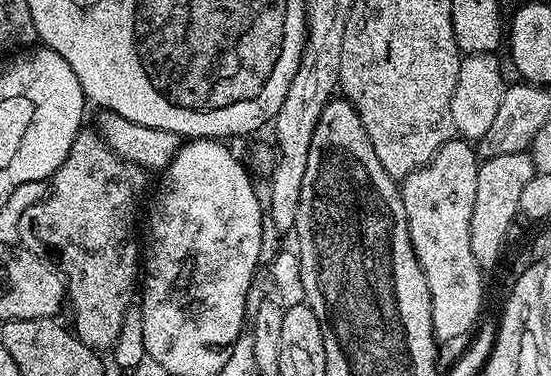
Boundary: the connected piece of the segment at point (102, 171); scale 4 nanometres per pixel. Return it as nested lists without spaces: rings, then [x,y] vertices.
[[[82,129],[78,131],[63,165],[59,165],[59,169],[51,176],[51,186],[48,188],[45,198],[39,200],[35,205],[31,205],[31,209],[27,209],[27,213],[23,213],[23,217],[19,217],[20,246],[27,248],[28,251],[36,255],[48,257],[55,264],[57,270],[61,272],[67,288],[67,307],[68,310],[73,310],[71,330],[79,341],[83,341],[83,345],[87,345],[92,351],[98,353],[108,352],[117,344],[117,338],[123,329],[123,317],[130,307],[134,306],[135,296],[139,291],[139,264],[143,259],[143,251],[140,246],[137,248],[137,210],[140,209],[141,198],[145,195],[145,178],[147,178],[147,172],[144,167],[137,167],[133,163],[118,157],[101,140],[101,136],[97,134],[96,130]]]

